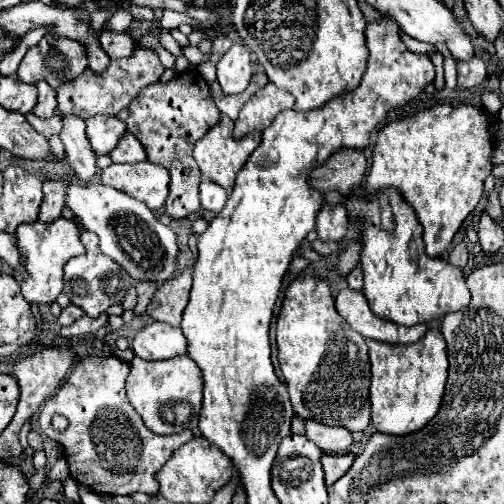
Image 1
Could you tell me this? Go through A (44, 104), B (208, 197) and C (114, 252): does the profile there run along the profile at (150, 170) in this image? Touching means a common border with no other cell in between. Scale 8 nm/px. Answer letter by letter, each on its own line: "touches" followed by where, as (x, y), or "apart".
A: apart
B: apart
C: touches (129, 195)

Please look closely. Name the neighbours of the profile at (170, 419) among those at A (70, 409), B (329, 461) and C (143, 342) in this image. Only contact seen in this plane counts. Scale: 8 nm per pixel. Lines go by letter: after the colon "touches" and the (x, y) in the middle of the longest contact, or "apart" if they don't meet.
A: touches (140, 415)
B: apart
C: touches (159, 359)

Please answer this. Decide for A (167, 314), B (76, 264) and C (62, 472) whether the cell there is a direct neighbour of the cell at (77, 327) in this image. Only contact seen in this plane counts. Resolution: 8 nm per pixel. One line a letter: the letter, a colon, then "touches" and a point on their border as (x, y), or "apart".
A: apart
B: touches (95, 317)
C: apart

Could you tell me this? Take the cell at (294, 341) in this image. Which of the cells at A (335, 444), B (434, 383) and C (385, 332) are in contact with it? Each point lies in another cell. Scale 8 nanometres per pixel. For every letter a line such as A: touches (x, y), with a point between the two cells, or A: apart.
A: touches (329, 425)
B: touches (369, 384)
C: touches (346, 322)

